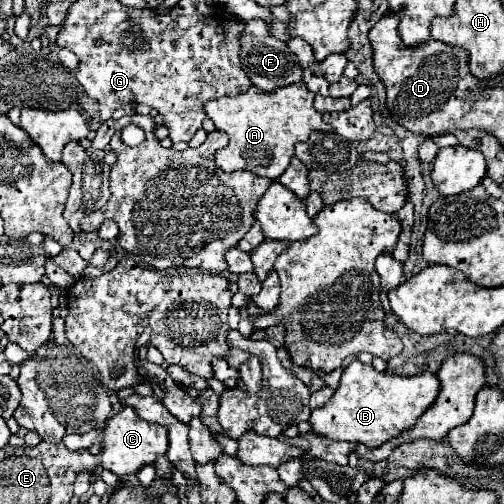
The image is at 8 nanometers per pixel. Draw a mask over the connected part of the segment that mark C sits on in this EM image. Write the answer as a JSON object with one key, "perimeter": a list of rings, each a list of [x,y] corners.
{"perimeter":[[[124,407],[118,415],[114,415],[108,421],[104,431],[92,429],[84,435],[74,433],[74,435],[66,435],[62,441],[70,451],[88,449],[92,443],[100,441],[102,443],[102,453],[100,453],[102,467],[112,471],[118,477],[124,477],[124,475],[130,475],[130,473],[138,473],[144,465],[154,463],[160,455],[166,453],[166,449],[168,449],[168,429],[158,425],[158,423],[148,423],[148,421],[136,417],[136,413],[132,413],[132,409]]]}

